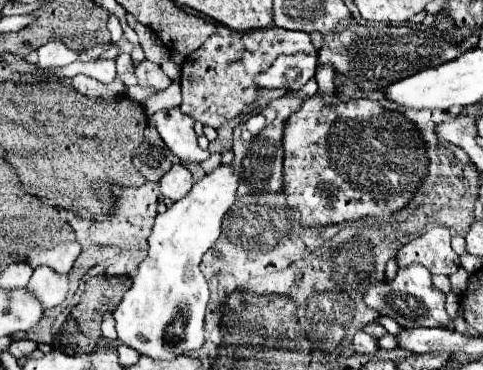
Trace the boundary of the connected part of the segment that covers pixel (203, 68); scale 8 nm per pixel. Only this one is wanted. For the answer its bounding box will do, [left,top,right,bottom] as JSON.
[180,25,318,129]

